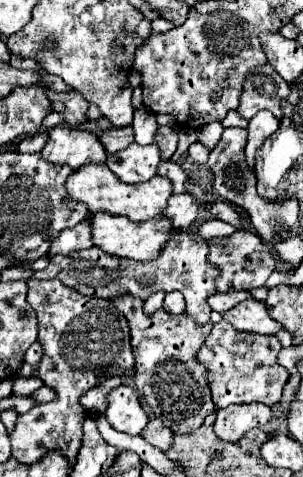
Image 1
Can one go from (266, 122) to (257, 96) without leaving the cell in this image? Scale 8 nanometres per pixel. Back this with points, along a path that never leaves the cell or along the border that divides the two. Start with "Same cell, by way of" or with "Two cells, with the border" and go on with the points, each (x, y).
Two cells, with the border (249, 120), (253, 119), (254, 115), (258, 114), (258, 111), (263, 110), (271, 111), (280, 120)

